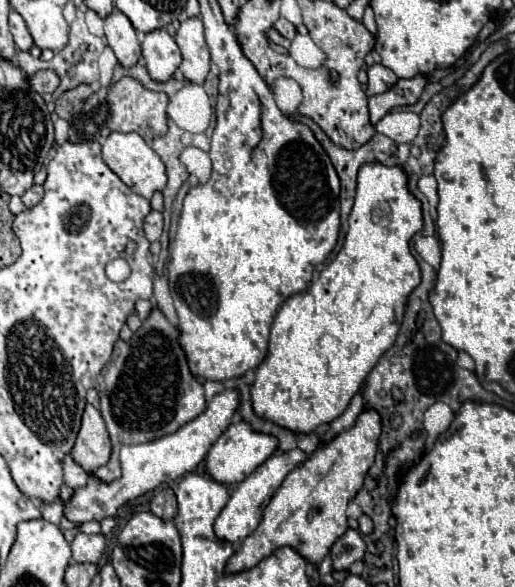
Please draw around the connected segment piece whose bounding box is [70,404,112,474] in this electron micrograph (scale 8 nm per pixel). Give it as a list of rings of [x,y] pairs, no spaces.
[[[86,404],[82,426],[70,454],[90,474],[94,472],[94,468],[100,468],[102,464],[106,464],[106,460],[110,460],[110,452],[112,444],[102,414],[92,404]]]

